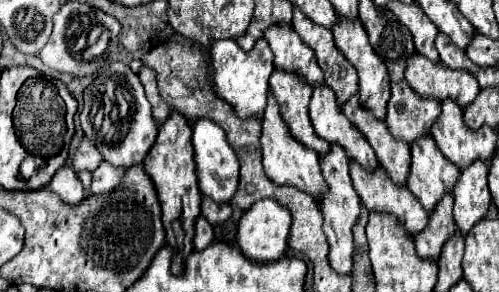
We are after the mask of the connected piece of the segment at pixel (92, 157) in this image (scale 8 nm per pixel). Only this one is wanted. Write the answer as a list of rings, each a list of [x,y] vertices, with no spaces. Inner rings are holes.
[[[83,138],[83,142],[79,144],[79,148],[73,156],[73,170],[75,172],[81,172],[81,170],[93,172],[101,162],[103,162],[103,156],[95,148],[95,144],[91,144],[91,140]]]

